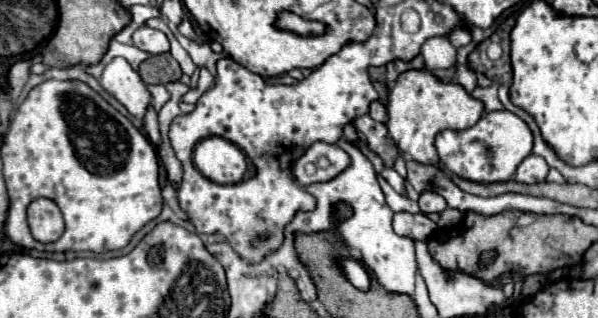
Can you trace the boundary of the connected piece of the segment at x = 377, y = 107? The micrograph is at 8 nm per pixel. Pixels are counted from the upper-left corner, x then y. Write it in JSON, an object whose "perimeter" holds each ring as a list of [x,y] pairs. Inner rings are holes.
{"perimeter":[[[373,101],[371,103],[371,109],[369,109],[369,115],[375,119],[375,121],[379,121],[379,123],[387,123],[389,121],[389,115],[387,115],[387,109],[385,109],[385,105],[383,105],[383,101]]]}

